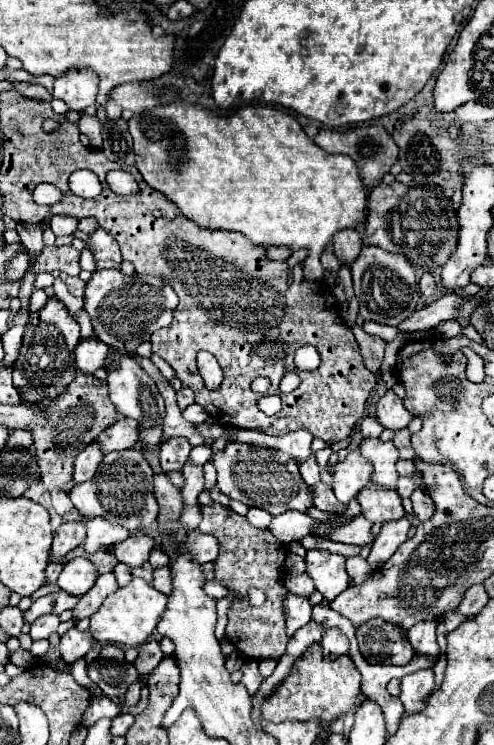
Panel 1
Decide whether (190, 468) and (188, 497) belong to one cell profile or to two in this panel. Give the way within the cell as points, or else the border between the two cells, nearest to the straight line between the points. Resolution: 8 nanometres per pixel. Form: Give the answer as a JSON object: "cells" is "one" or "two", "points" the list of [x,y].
{"cells":"one","points":[[192,483]]}

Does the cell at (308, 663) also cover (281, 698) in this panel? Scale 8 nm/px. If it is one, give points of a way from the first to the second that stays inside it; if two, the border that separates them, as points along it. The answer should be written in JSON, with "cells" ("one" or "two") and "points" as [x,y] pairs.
{"cells":"one","points":[[298,696],[282,704]]}

